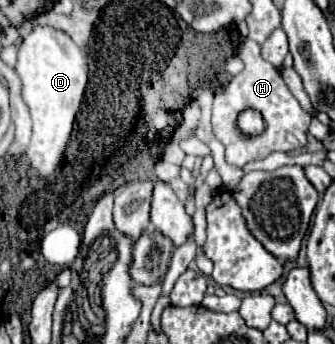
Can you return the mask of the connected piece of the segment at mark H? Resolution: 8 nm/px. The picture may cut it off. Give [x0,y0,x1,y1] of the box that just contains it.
[211,39,311,167]

